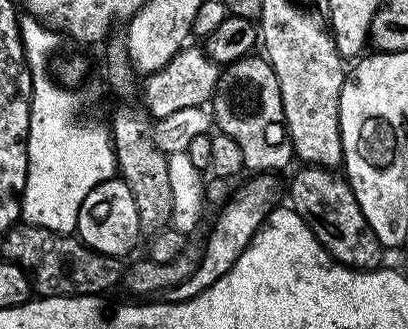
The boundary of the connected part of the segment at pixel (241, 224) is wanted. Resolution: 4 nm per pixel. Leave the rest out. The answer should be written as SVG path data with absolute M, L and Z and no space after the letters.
M256 173L248 178L252 179L246 180L237 191L235 188L227 202L219 208L220 216L217 217L216 224L213 225L212 232L204 243L204 255L202 251L192 276L186 282L174 285L174 289L166 289L162 293L163 302L181 303L192 299L198 293L210 289L210 285L214 285L218 277L230 273L234 261L242 257L256 232L267 223L268 214L277 210L276 198L282 195L282 187L276 184L277 176L272 173Z

